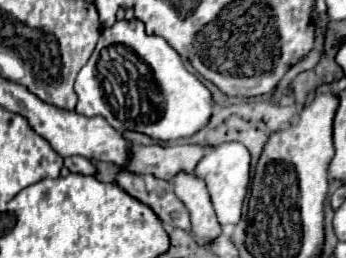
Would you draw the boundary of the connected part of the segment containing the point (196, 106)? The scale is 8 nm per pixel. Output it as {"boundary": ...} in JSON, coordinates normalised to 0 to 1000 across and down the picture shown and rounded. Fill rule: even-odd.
{"boundary":[[[396,70],[373,85],[350,78],[321,109],[298,109],[269,217],[217,310],[217,357],[228,372],[217,434],[240,450],[298,450],[344,512],[390,504],[454,550],[546,535],[592,496],[616,442],[610,357],[535,264],[523,217],[483,171],[483,155],[465,140],[431,140]]]}

